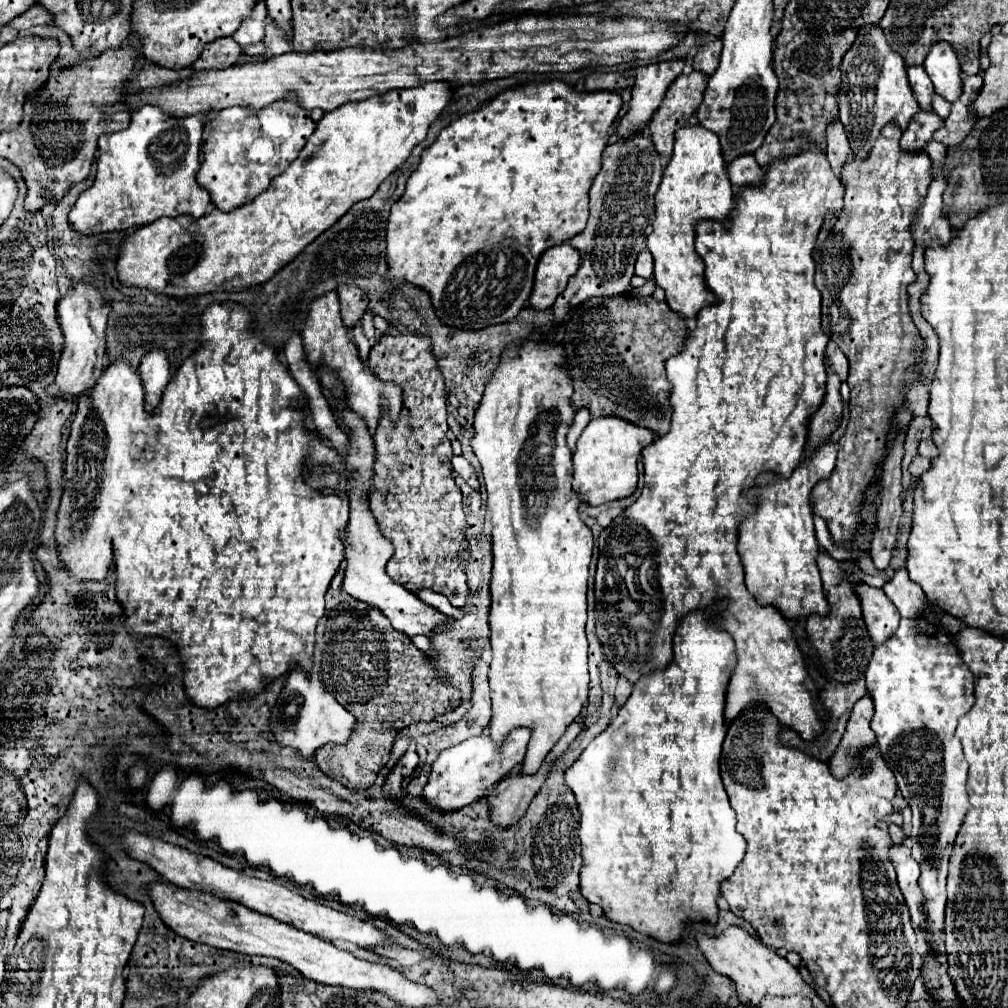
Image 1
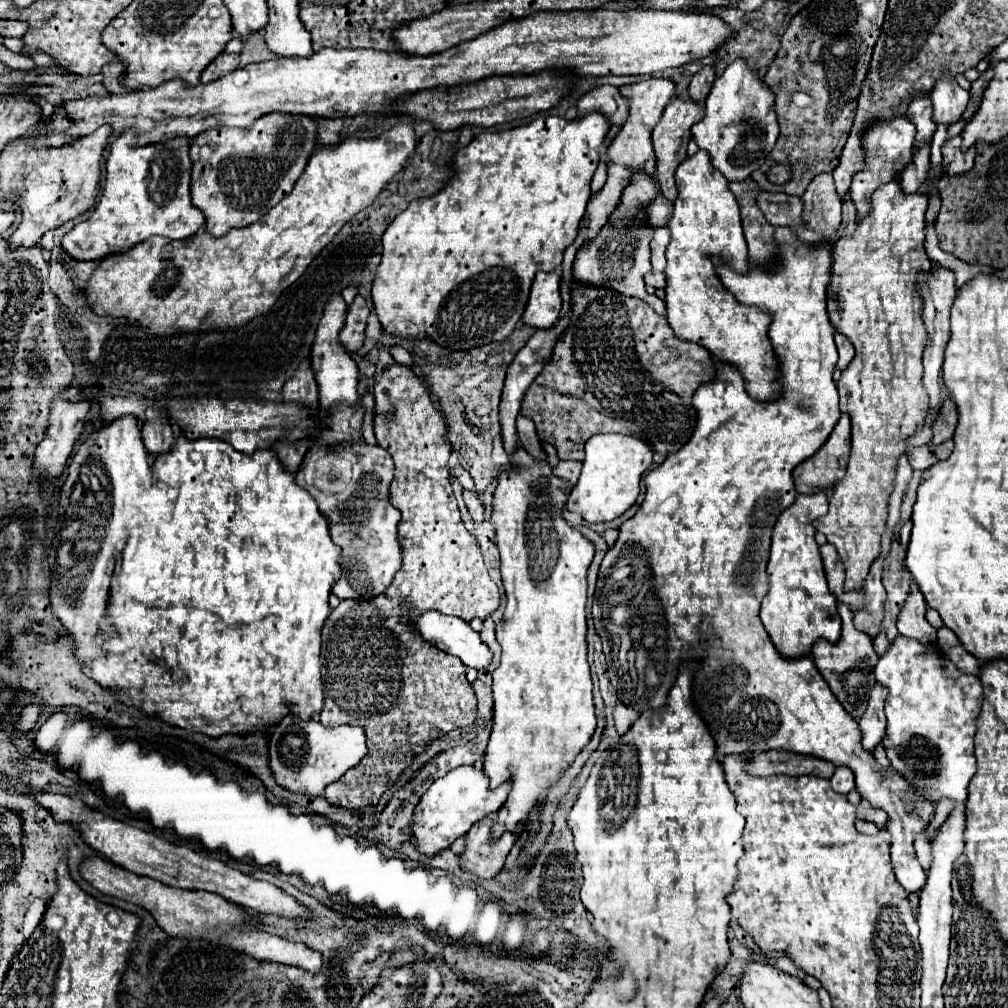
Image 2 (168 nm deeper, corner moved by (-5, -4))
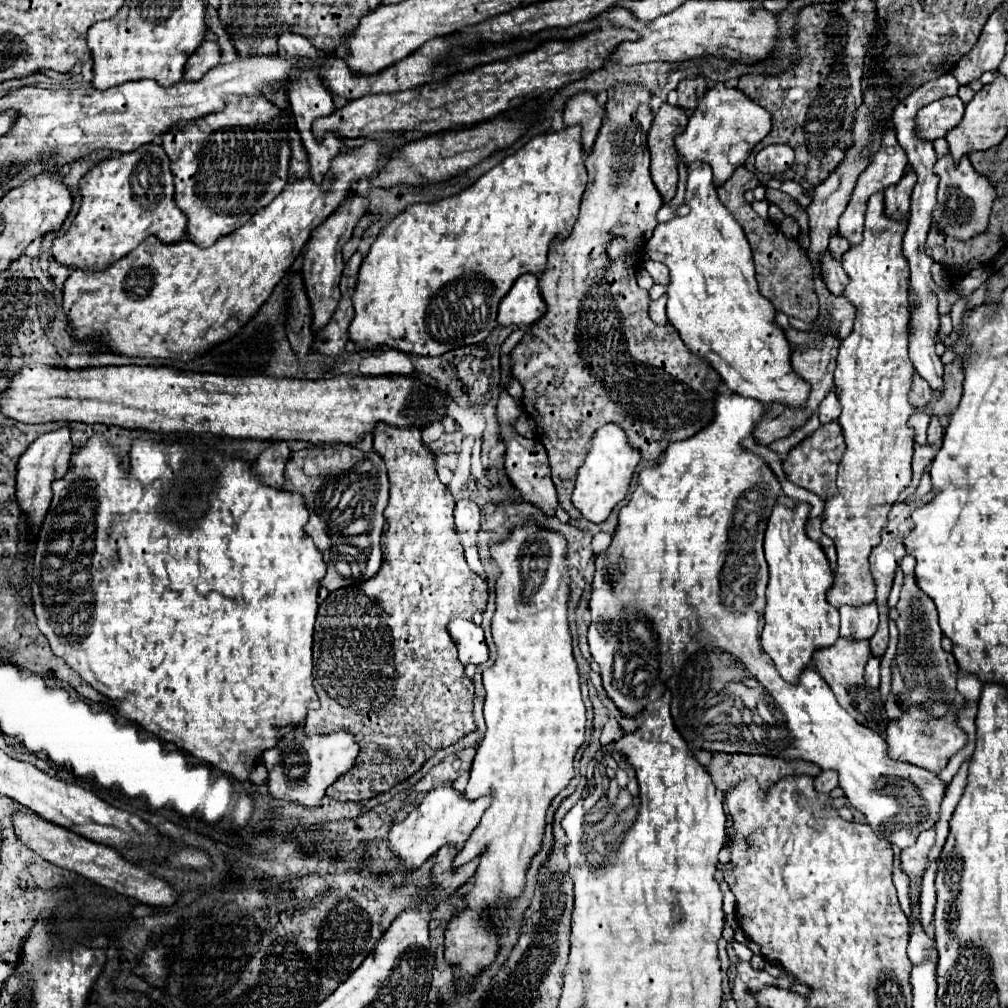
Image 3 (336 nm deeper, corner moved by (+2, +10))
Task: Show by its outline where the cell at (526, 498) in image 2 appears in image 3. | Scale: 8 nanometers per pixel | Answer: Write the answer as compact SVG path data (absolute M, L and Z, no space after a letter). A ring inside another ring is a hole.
M534 520L516 524L504 540L492 542L490 554L500 568L496 580L496 612L492 618L492 638L496 644L496 662L482 672L486 688L486 734L476 750L472 762L466 796L472 800L494 792L490 808L484 812L480 824L464 848L454 858L454 866L462 866L480 856L480 864L474 876L474 888L466 894L466 908L456 914L446 928L446 960L458 970L458 984L466 986L474 974L492 964L498 952L498 938L488 922L480 922L480 910L486 906L498 906L506 898L516 898L524 888L524 874L532 856L540 850L542 832L546 824L546 810L552 798L568 786L574 776L574 756L584 742L586 708L580 694L580 672L572 654L572 636L568 624L568 600L570 600L570 574L568 574L568 542L562 532L540 528Z

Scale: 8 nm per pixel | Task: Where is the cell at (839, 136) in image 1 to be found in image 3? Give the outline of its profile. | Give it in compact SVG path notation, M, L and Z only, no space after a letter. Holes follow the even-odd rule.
M838 232L830 236L830 252L832 252L832 256L834 256L836 260L840 260L842 252L844 252L848 246L850 246L850 242L846 242L846 238L840 236Z

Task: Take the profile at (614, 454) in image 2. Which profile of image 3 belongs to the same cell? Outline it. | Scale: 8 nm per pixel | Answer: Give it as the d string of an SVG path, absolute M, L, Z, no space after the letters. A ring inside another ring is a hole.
M614 422L600 426L592 440L590 448L586 452L582 468L578 468L576 484L572 492L572 504L580 510L580 514L590 522L604 522L612 508L628 494L628 486L632 480L632 474L640 462L638 448L632 448L626 436L626 430Z

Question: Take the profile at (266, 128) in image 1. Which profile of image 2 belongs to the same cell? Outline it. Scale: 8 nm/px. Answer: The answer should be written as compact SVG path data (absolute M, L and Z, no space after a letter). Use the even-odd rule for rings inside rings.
M271 112L261 116L253 126L249 128L213 128L205 134L199 134L191 140L191 152L193 158L193 204L205 212L205 230L213 236L225 236L229 228L245 228L253 222L257 222L261 216L267 214L281 198L285 198L297 178L303 174L307 160L313 154L315 146L315 122L309 116L297 116L297 114L283 114L283 112Z

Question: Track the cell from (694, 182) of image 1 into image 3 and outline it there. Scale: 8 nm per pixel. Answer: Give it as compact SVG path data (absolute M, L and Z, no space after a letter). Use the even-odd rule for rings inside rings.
M692 162L686 164L686 172L688 180L684 204L690 208L690 212L686 216L674 218L672 222L658 224L646 244L650 258L666 264L670 270L670 284L666 292L668 322L678 330L680 338L688 344L690 350L698 352L704 360L710 360L712 368L722 376L732 392L762 400L766 404L784 402L788 406L802 406L806 402L810 386L790 368L792 346L788 344L784 332L774 324L776 308L758 292L748 240L736 218L716 194L712 166L706 162Z

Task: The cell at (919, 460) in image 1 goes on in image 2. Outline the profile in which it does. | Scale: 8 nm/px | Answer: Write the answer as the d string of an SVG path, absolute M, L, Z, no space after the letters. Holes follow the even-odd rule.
M919 446L917 450L909 450L909 464L915 470L927 470L935 462L937 462L937 458L933 456L933 448L929 448L929 446Z

